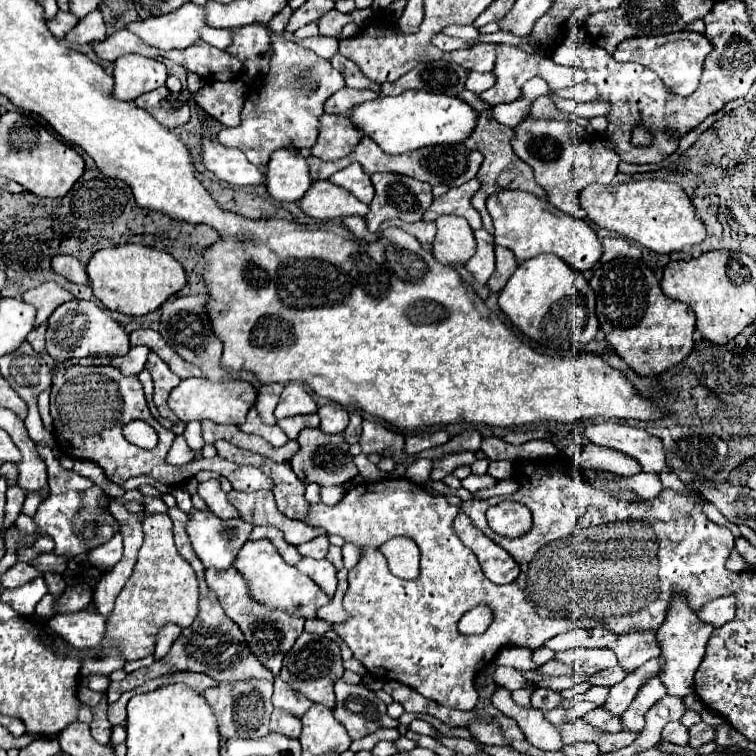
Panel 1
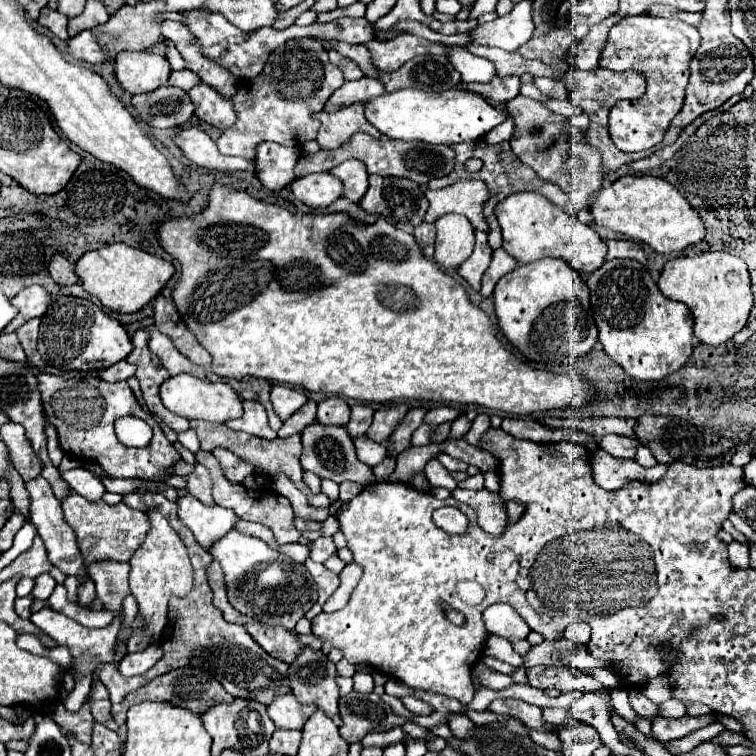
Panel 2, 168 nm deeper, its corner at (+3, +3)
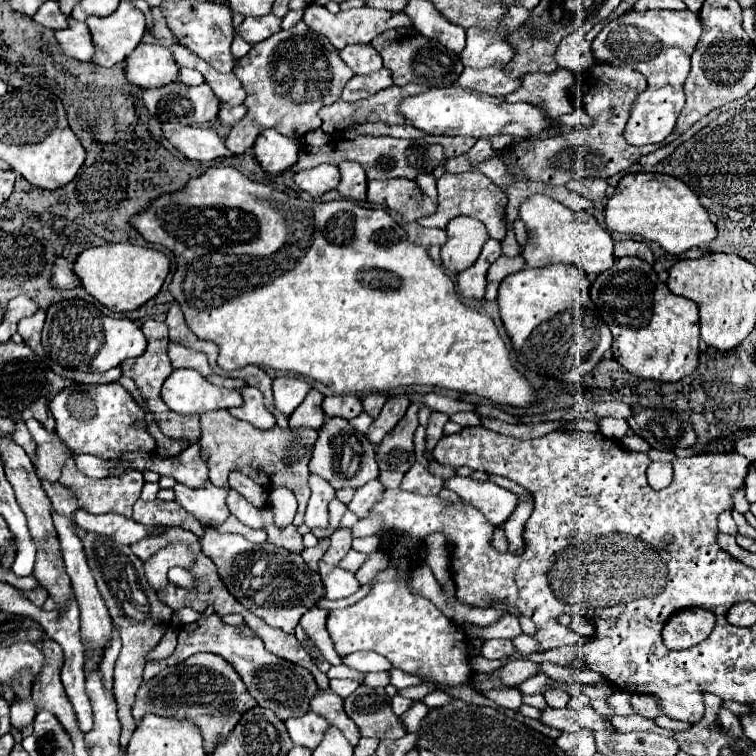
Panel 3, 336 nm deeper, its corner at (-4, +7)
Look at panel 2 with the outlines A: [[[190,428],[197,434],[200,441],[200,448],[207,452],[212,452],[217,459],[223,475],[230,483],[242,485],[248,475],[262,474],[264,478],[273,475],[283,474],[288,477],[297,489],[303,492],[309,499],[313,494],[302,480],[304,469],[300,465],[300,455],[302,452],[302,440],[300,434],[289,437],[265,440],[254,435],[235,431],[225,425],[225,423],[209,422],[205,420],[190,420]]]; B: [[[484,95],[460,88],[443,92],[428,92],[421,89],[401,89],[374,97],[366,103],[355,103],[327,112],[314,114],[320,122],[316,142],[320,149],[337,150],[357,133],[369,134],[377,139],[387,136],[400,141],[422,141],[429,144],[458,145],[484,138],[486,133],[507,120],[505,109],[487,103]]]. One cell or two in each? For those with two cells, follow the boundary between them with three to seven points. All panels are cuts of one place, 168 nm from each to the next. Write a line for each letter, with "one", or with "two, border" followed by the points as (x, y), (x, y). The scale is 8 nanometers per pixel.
A: two, border (212, 452), (217, 447), (227, 448), (248, 462), (255, 472)
B: two, border (366, 103), (364, 106), (364, 116), (384, 135)

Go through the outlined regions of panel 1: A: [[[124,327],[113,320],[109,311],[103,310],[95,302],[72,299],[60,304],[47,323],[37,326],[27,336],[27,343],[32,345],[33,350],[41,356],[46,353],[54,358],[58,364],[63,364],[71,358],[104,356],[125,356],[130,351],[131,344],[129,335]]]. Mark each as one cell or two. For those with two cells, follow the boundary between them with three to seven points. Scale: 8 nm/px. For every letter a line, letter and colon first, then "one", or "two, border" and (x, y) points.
A: two, border (47, 323), (44, 335), (47, 352)

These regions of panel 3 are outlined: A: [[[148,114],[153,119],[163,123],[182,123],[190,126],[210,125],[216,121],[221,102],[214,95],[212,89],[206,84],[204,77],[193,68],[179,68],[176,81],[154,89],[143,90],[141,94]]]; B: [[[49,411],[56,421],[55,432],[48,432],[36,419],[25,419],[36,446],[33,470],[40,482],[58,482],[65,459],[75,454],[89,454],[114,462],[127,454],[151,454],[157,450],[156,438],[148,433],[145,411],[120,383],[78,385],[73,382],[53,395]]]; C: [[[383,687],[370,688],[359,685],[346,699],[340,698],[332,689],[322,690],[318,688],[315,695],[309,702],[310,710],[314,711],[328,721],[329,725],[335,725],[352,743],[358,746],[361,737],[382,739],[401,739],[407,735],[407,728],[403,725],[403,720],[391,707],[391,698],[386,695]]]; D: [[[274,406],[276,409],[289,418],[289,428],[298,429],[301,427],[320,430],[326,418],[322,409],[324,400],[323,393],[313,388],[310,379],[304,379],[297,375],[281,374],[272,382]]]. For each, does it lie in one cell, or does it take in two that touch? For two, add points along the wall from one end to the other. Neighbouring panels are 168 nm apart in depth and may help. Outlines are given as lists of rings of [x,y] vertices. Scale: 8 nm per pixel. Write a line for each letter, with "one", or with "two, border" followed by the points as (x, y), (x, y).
A: two, border (177, 80), (189, 86), (204, 82)
B: two, border (55, 431), (55, 434), (74, 454)
C: two, border (343, 699), (343, 709), (357, 726), (361, 736)
D: two, border (312, 387), (300, 402), (289, 417)

